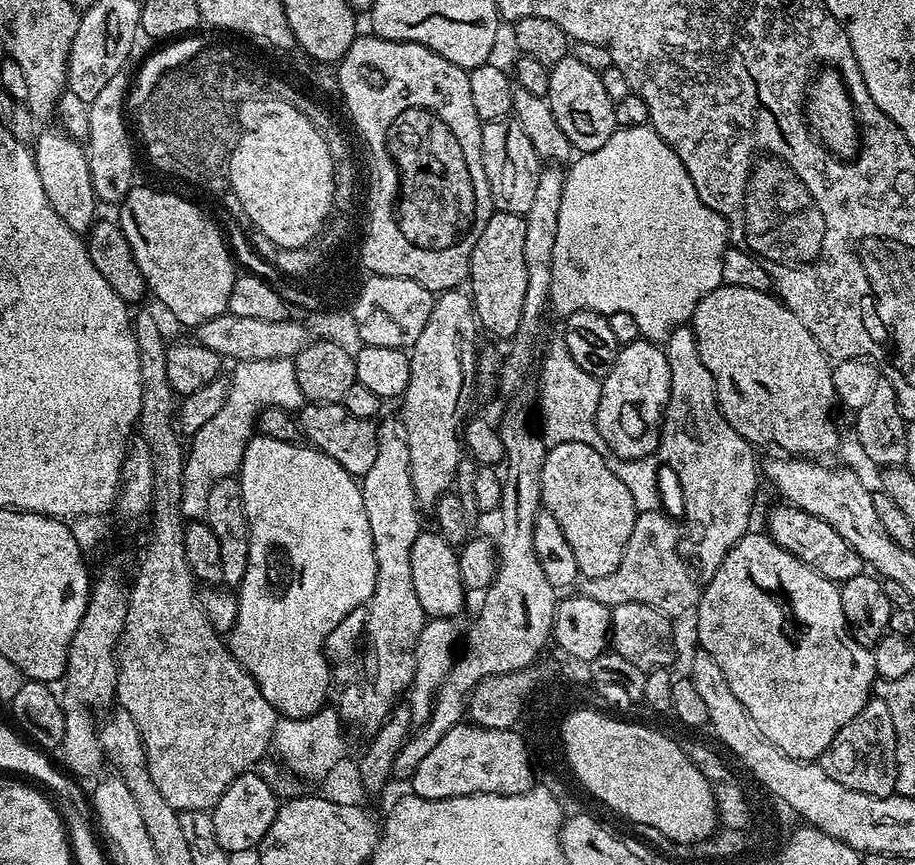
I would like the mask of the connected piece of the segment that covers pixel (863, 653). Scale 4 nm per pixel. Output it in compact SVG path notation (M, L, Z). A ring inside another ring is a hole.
M752 530L745 534L733 546L730 554L726 554L722 566L718 566L718 570L707 577L708 585L706 583L703 585L700 602L694 609L696 636L700 639L699 647L708 652L710 658L714 658L714 662L718 662L718 666L722 666L722 674L726 674L726 682L730 682L730 690L734 690L734 698L738 698L738 702L742 702L742 706L746 706L750 718L754 718L754 722L758 722L758 730L762 730L762 734L766 734L766 738L770 738L770 742L774 742L774 746L778 746L778 750L790 754L790 758L816 762L819 761L820 755L828 749L830 742L834 742L838 730L842 730L842 726L853 723L859 717L856 715L863 710L868 695L870 697L873 695L874 685L878 680L874 666L874 654L872 649L862 646L852 637L852 632L846 622L846 614L842 614L842 598L839 587L822 574L815 572L810 566L806 566L798 558L794 558L794 554L782 550L782 546L775 544L771 536L763 531L760 532Z

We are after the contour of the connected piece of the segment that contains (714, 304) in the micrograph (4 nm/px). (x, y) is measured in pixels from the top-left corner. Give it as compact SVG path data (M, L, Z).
M723 283L720 287L710 290L710 294L706 294L706 298L702 298L702 302L698 302L690 321L690 327L698 342L698 354L702 354L702 362L706 365L706 370L710 370L716 383L716 400L720 404L721 414L726 418L726 422L730 422L730 426L734 426L734 430L738 430L738 434L742 434L742 438L749 444L753 446L773 444L774 447L781 448L784 451L781 453L787 454L789 457L807 458L817 462L828 458L824 456L830 455L839 446L840 436L836 433L835 422L832 421L832 407L837 407L838 401L829 357L825 356L823 350L818 346L814 334L810 334L810 330L806 330L806 326L802 326L802 322L798 322L798 318L794 318L791 310L771 291L759 292L753 288L730 286Z

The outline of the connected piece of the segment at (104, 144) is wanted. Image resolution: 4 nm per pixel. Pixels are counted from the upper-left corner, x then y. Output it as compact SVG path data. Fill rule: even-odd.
M127 71L114 74L114 78L110 78L106 86L102 86L98 98L94 98L88 104L90 134L86 141L86 151L90 166L90 182L101 205L119 205L134 186L135 180L132 179L136 176L136 156L132 153L132 140L128 137L128 124L124 121L125 101L128 99L130 89L128 75Z

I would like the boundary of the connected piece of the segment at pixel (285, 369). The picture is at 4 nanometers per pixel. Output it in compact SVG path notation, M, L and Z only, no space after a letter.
M250 359L237 361L229 375L226 403L191 437L183 474L183 498L180 512L190 522L203 519L210 490L218 481L239 473L246 446L252 439L263 411L279 408L295 411L305 404L293 359Z

